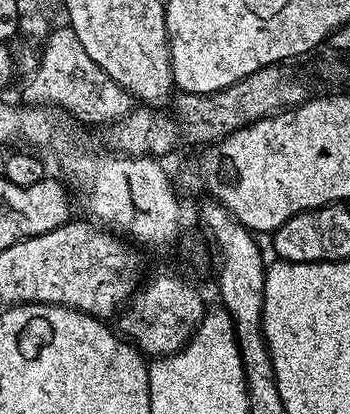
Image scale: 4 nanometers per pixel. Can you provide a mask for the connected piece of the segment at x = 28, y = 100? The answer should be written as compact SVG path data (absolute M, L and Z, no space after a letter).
M72 27L53 28L44 41L44 53L32 77L22 91L25 106L59 109L92 123L110 125L129 114L132 98L91 60Z

